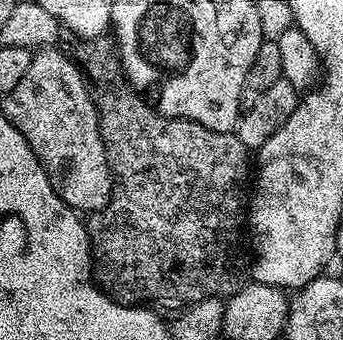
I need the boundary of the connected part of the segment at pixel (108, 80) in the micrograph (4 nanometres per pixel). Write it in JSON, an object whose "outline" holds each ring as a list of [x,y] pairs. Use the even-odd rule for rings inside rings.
{"outline":[[[104,36],[101,38],[89,38],[78,43],[73,58],[81,67],[87,85],[91,92],[91,99],[97,108],[97,116],[99,117],[99,131],[101,132],[101,140],[107,149],[107,162],[111,165],[111,176],[113,179],[113,191],[111,199],[107,202],[107,206],[102,210],[98,210],[90,215],[87,223],[87,235],[91,241],[91,264],[93,267],[93,277],[103,293],[114,298],[116,302],[124,306],[146,306],[156,312],[164,312],[163,310],[175,310],[174,312],[182,312],[186,308],[203,301],[206,298],[222,298],[224,300],[231,297],[232,294],[238,292],[240,288],[248,281],[249,278],[249,250],[243,247],[243,226],[245,230],[245,191],[249,186],[249,174],[247,178],[247,157],[249,151],[245,144],[241,144],[238,133],[222,134],[221,132],[213,132],[207,130],[201,124],[197,124],[193,120],[185,120],[184,118],[167,118],[155,109],[152,103],[148,102],[144,95],[134,90],[128,82],[127,77],[123,75],[123,66],[119,63],[119,51],[115,44],[114,37]],[[149,224],[163,224],[167,230],[167,240],[165,244],[157,244],[155,242],[155,234],[163,234],[163,232],[155,232],[155,226],[151,228],[153,232],[149,232]]]}

